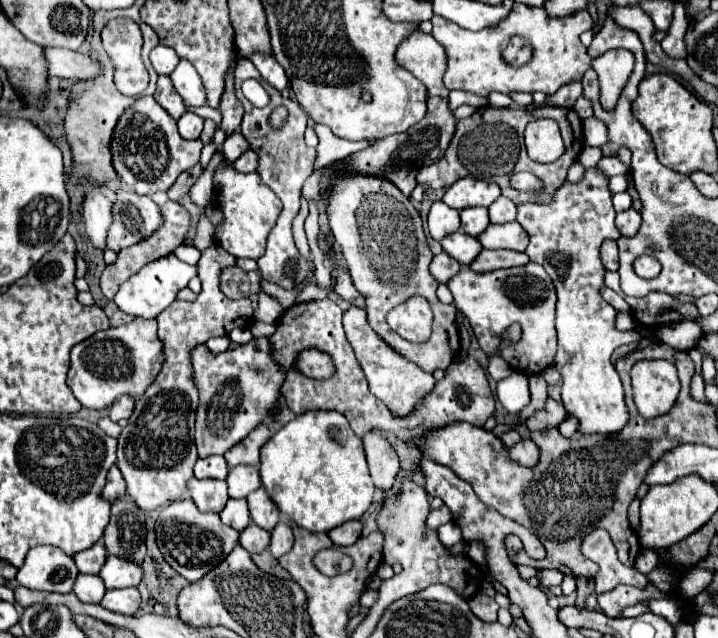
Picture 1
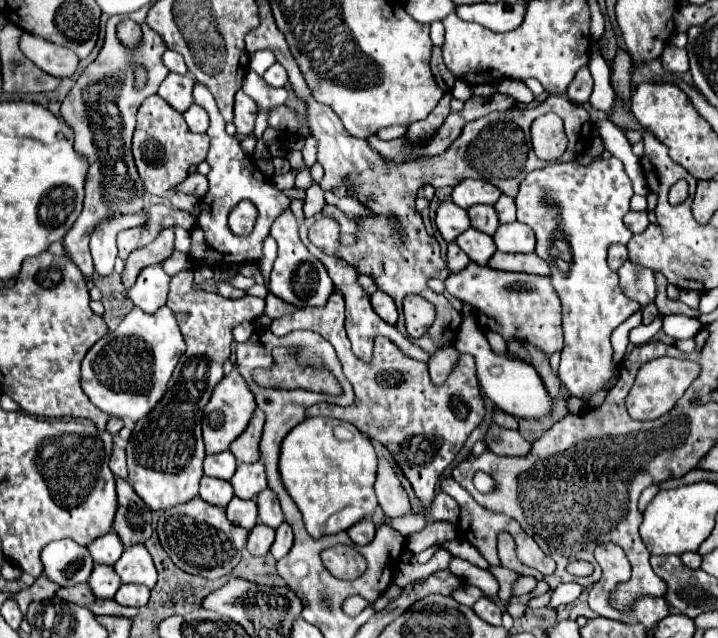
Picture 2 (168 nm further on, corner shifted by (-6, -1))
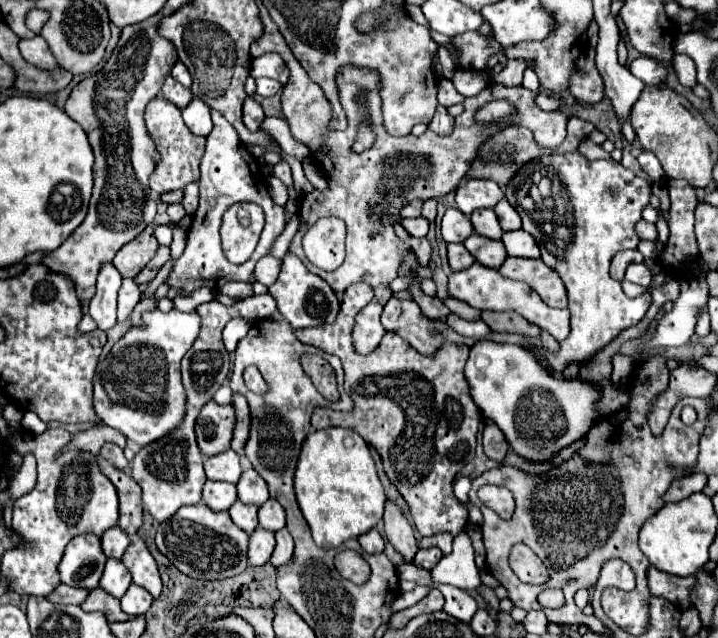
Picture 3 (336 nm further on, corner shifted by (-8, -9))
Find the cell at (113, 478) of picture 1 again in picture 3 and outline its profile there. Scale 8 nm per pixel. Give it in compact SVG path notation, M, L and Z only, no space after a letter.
M105 443L103 445L103 449L101 449L101 455L105 457L105 459L109 459L115 467L119 467L121 471L127 471L129 467L129 461L125 459L125 455L123 455L123 449L121 447L117 447L117 445L113 445L113 443Z

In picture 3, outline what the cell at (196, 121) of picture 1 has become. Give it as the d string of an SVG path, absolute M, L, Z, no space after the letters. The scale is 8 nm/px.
M197 97L183 109L183 121L195 135L203 135L203 137L207 137L213 127L211 109L207 107L207 103L203 103Z

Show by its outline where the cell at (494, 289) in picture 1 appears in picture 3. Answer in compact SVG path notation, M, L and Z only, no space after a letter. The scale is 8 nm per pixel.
M473 263L471 267L451 273L449 275L449 293L451 297L465 301L475 309L491 309L491 311L517 311L527 321L539 325L541 329L549 331L557 341L569 335L569 309L553 309L541 301L541 297L523 281L513 281L503 277L497 269L489 269L481 263Z

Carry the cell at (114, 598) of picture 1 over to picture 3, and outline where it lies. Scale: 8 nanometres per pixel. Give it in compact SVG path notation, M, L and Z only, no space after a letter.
M131 585L127 589L127 593L121 597L121 607L127 615L137 617L137 615L145 615L149 611L151 601L153 601L153 597L143 587Z

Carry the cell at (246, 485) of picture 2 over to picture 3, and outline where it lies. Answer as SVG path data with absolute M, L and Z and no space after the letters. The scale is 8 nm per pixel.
M255 469L243 471L243 475L237 483L237 491L239 491L239 501L243 501L243 503L263 505L269 499L267 483L263 481L263 477Z

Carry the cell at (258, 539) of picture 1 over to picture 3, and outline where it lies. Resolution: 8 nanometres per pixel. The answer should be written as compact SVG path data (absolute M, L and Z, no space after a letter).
M257 527L249 539L249 553L247 553L249 563L265 565L273 553L273 547L275 547L275 535L263 527Z

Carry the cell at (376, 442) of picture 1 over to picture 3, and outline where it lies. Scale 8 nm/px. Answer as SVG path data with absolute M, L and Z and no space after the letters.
M387 501L383 521L385 521L387 541L403 555L405 563L413 563L413 557L419 551L419 547L417 547L417 541L415 541L415 535L413 535L409 521L403 517L401 509L395 503Z

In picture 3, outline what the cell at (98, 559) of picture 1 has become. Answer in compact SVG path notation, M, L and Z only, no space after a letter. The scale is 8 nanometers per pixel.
M111 527L103 533L101 537L103 541L103 551L107 557L113 557L113 559L121 559L121 555L125 553L125 549L129 547L129 535L119 527Z

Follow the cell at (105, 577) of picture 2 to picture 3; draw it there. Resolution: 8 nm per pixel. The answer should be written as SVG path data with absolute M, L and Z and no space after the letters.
M107 559L105 573L103 573L99 585L101 585L101 589L111 593L113 597L121 599L123 593L127 591L127 587L131 585L131 573L123 565L123 561L119 561L119 559Z

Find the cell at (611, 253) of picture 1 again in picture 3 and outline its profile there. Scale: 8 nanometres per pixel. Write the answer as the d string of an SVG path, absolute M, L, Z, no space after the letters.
M633 249L633 251L619 251L613 257L613 261L611 261L611 277L615 281L623 281L623 275L625 275L627 265L641 263L641 261L643 261L643 255L637 249Z

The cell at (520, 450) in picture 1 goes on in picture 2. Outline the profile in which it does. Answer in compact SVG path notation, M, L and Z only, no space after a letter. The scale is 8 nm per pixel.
M493 425L487 431L487 443L493 453L507 457L525 457L533 449L533 445L527 439L523 439L519 431L507 431L499 425Z

